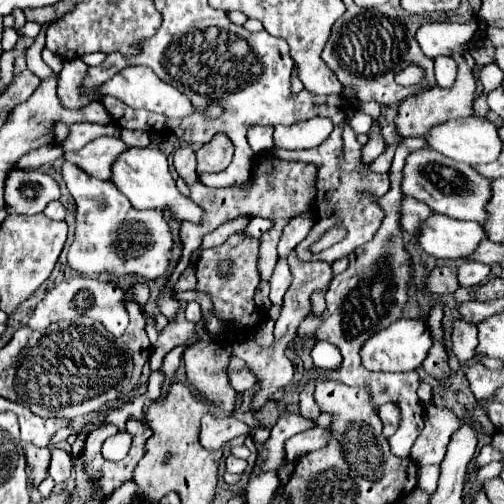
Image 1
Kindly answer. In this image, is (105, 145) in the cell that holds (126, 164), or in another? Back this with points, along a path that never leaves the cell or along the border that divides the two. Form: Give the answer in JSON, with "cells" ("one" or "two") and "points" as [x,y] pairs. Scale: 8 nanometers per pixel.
{"cells":"two","points":[[110,181],[110,178],[112,177],[113,163],[116,162],[116,160],[129,148]]}

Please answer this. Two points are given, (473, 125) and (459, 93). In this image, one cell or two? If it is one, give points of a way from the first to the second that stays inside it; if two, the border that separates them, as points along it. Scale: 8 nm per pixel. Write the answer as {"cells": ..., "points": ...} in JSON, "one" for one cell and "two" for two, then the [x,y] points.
{"cells":"two","points":[[425,137],[425,135],[434,126],[440,126],[440,124],[444,124],[444,122],[449,122],[450,120],[465,118],[474,115]]}

